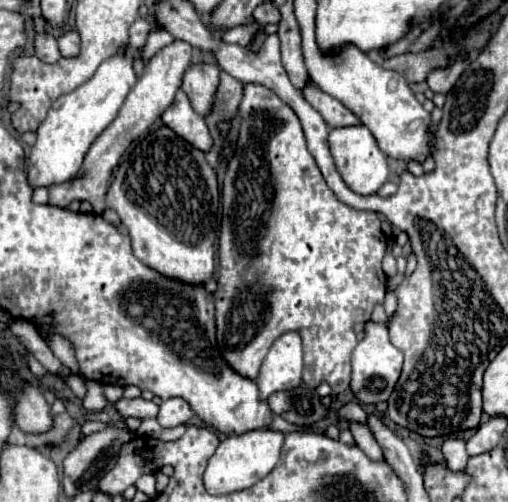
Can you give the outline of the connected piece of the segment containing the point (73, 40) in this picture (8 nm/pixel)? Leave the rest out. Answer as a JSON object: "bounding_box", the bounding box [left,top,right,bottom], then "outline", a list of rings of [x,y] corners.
{"bounding_box":[59,32,81,58],"outline":[[[67,32],[63,34],[59,40],[59,50],[65,58],[75,58],[81,50],[79,50],[79,34],[77,32]]]}

